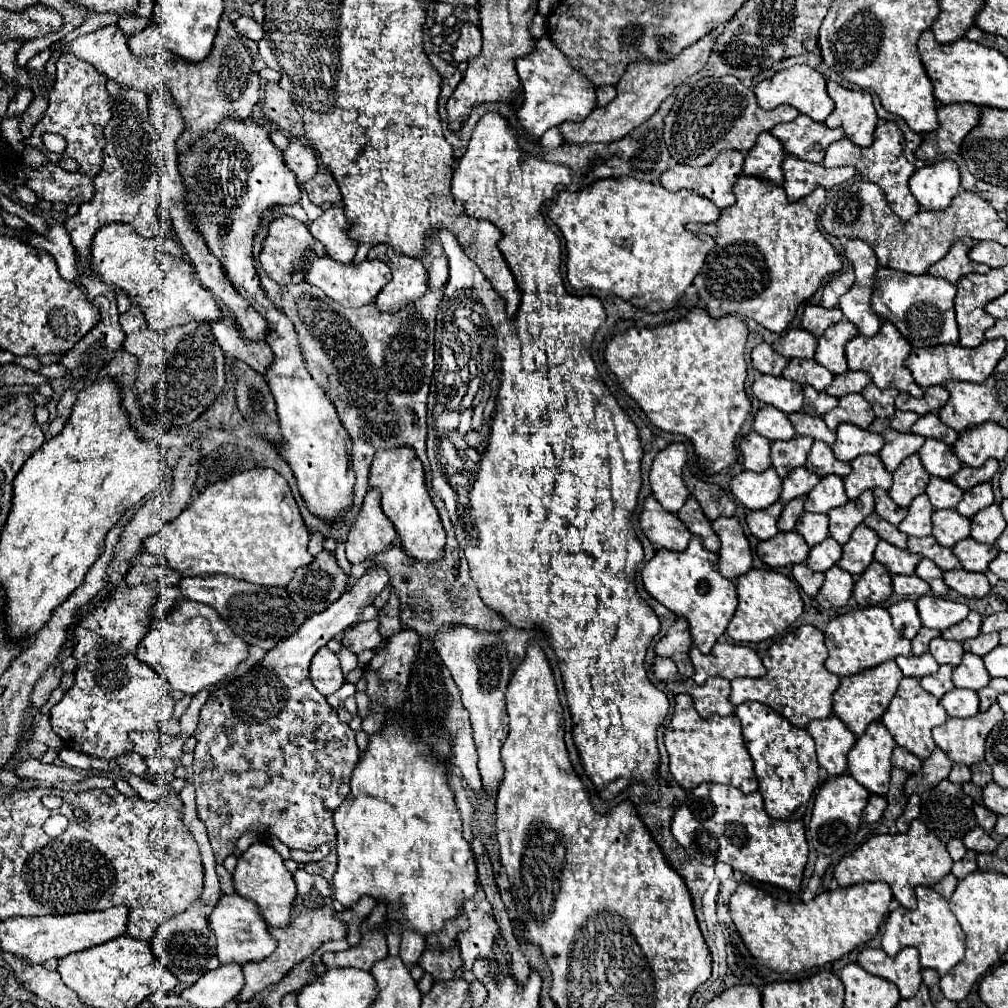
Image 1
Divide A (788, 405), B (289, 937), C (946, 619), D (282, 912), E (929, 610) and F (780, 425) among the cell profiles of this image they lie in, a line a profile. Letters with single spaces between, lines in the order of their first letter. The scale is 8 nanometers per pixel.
A
B
C E
D
F

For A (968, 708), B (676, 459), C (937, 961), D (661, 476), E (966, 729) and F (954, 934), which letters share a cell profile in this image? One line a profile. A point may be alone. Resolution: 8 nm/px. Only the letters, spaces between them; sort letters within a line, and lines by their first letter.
A
B D
C F
E

